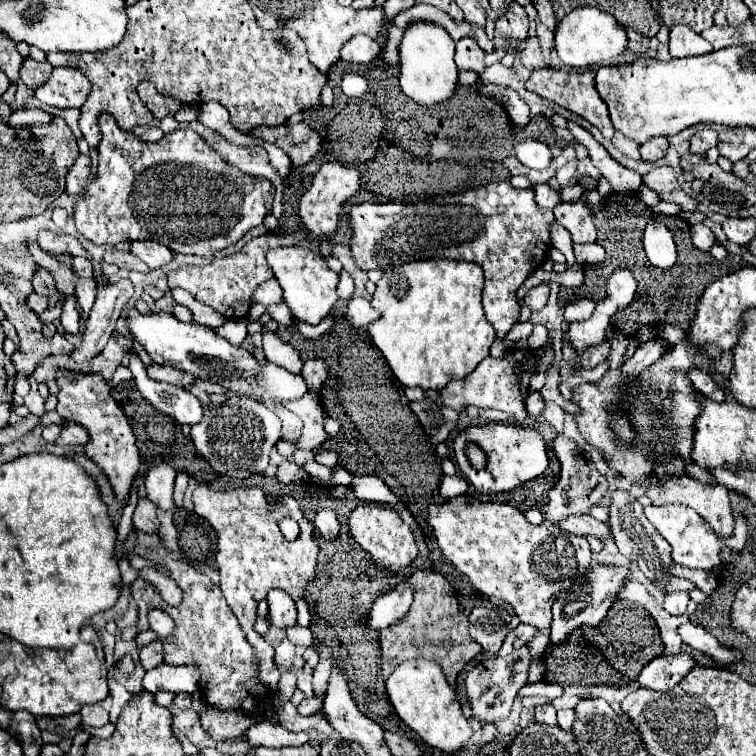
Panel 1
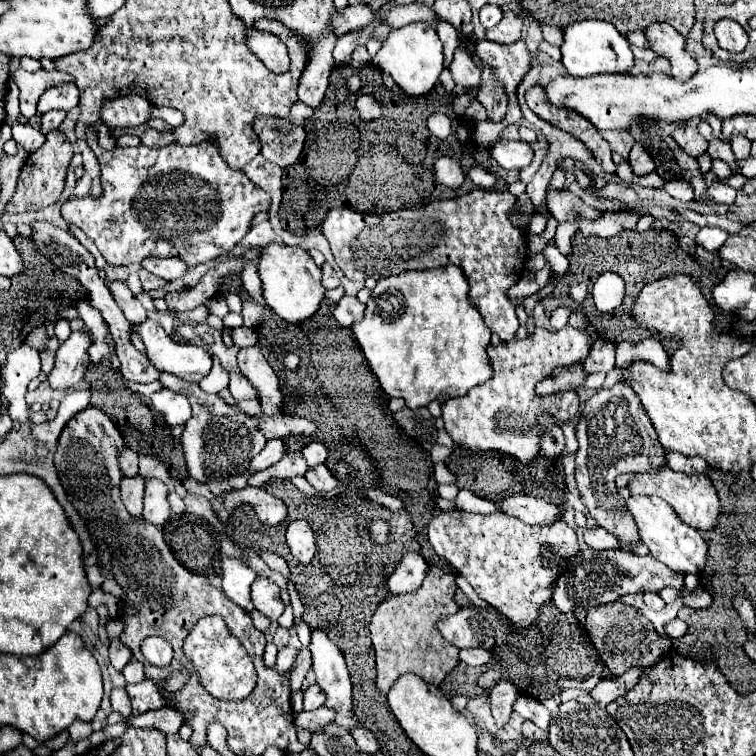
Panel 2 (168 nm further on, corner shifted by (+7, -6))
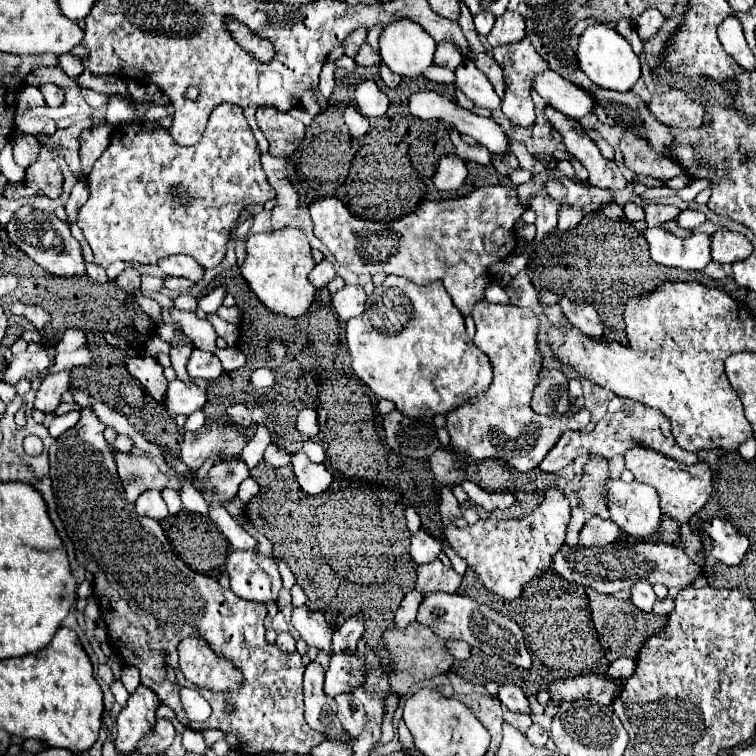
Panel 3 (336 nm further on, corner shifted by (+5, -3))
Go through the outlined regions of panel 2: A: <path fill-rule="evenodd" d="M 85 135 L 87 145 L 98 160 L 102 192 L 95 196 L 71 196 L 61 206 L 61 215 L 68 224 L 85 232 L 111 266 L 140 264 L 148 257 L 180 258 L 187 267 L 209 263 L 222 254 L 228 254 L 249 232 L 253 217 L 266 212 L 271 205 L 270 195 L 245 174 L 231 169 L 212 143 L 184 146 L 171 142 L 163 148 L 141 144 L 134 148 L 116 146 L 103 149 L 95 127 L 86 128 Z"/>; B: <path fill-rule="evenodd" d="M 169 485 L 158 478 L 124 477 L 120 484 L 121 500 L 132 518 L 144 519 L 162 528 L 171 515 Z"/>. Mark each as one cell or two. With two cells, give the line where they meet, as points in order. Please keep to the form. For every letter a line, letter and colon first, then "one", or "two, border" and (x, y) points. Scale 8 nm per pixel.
A: one
B: two, border (145, 478), (143, 480), (142, 518)

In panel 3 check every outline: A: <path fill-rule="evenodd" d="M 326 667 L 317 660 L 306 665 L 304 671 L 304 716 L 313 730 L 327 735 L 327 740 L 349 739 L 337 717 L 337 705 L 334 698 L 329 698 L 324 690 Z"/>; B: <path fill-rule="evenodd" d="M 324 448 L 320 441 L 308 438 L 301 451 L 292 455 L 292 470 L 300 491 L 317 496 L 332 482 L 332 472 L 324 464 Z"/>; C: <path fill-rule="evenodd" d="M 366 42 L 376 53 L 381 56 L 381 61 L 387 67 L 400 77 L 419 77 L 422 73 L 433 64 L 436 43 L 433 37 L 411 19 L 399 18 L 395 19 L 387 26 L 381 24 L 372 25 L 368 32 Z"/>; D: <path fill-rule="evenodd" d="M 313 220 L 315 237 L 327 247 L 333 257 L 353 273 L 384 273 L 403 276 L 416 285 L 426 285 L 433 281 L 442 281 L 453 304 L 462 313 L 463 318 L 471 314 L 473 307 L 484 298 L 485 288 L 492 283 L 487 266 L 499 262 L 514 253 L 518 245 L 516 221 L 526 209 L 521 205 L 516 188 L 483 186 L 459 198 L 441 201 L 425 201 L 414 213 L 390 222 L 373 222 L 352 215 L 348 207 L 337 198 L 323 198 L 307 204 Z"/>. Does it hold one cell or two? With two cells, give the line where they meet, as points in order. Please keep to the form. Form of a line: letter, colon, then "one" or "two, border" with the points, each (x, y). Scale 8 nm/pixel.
A: one
B: two, border (301, 452), (311, 460), (323, 464)
C: two, border (383, 26), (378, 35), (378, 52)
D: one

